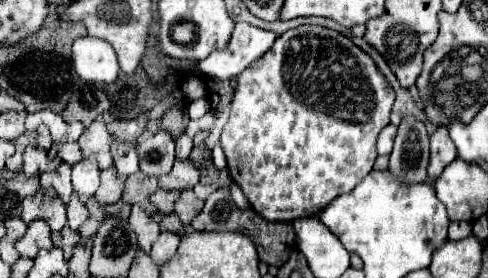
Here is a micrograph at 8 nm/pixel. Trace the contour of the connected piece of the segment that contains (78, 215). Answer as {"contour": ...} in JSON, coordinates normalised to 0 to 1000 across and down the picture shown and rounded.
{"contour":[[[148,698],[148,719],[143,719],[143,734],[139,734],[139,813],[143,813],[148,827],[160,827],[160,820],[176,799],[176,784],[180,784],[176,741],[160,719],[156,698]]]}

